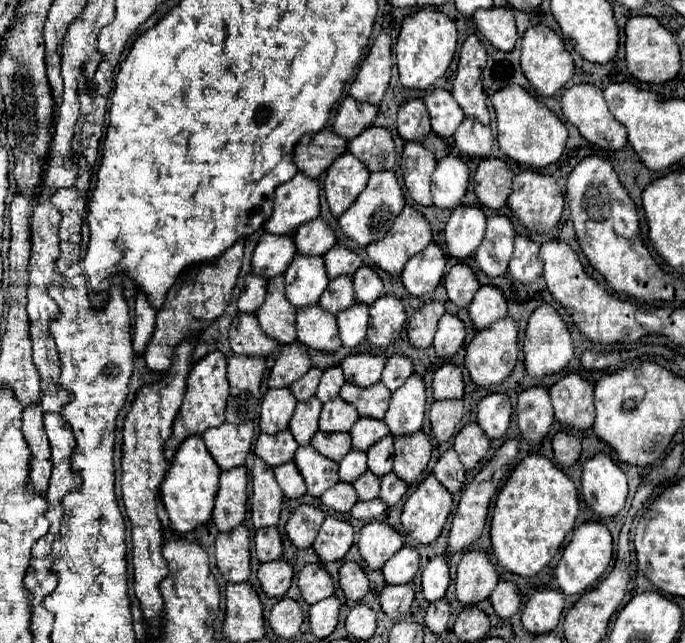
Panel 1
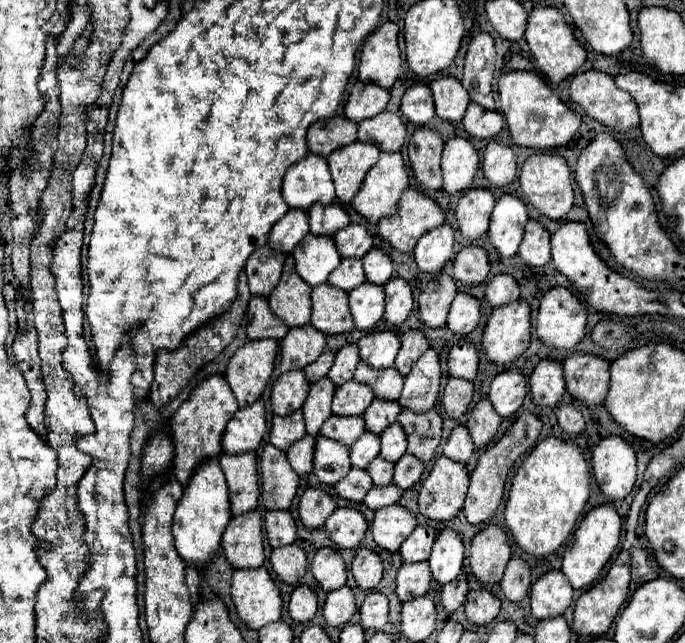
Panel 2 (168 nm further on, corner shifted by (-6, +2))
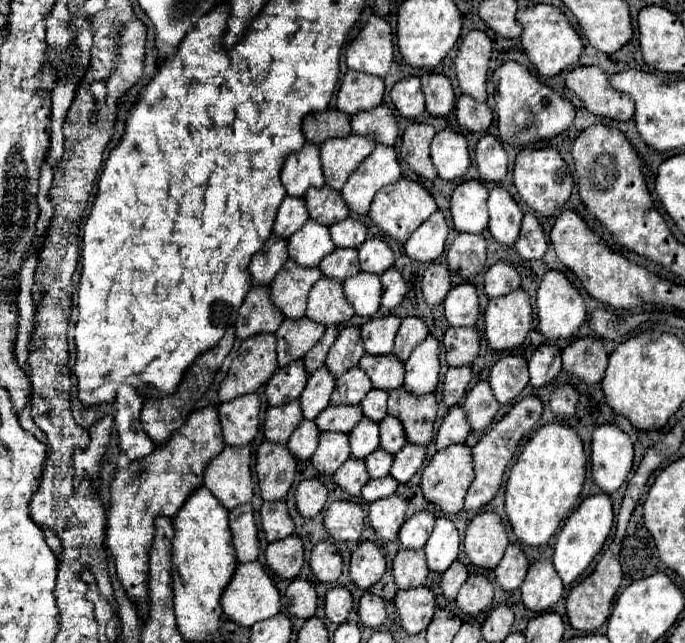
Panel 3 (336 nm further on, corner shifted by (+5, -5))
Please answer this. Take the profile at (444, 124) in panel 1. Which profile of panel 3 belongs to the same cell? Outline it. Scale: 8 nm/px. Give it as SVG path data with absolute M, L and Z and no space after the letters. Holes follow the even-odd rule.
M423 74L421 84L427 100L427 112L431 116L449 116L455 110L455 92L447 76Z

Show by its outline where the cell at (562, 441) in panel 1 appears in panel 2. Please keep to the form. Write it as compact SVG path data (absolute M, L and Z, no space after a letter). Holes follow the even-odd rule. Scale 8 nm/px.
M558 405L556 417L564 433L568 435L578 435L584 431L584 417L574 405Z

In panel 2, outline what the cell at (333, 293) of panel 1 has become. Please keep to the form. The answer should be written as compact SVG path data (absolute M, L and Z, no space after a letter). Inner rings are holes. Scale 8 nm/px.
M356 257L342 259L340 265L328 277L330 285L344 289L344 291L352 291L354 287L362 285L364 281L366 281L366 277L364 277L364 269L362 269L362 261L356 261Z

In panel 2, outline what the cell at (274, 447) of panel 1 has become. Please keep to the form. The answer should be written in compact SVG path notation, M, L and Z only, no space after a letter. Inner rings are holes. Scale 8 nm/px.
M294 411L292 415L276 415L272 421L272 431L270 431L270 443L282 451L288 451L288 447L302 439L306 435L304 429L304 415L302 411Z

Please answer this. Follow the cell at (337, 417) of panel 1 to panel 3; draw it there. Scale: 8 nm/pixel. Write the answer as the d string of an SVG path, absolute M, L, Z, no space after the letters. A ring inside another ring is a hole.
M351 368L349 372L337 378L335 390L331 394L331 404L333 406L359 404L369 390L371 390L371 384L365 372L361 372L361 368Z

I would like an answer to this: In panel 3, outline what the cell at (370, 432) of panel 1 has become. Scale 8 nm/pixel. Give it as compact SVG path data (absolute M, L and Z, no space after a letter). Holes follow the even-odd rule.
M371 390L365 400L361 402L361 408L363 408L363 416L369 418L371 422L379 424L385 416L387 416L387 392L381 392L381 390Z

